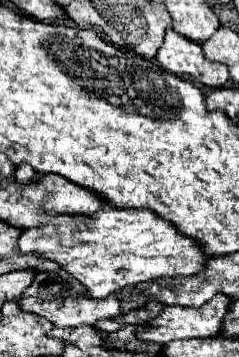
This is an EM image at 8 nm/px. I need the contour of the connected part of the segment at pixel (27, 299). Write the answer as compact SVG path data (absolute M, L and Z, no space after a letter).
M54 270L54 272L38 272L34 278L34 284L26 290L26 296L18 300L18 304L32 314L46 316L54 326L78 326L78 324L96 324L102 318L116 318L122 314L122 302L118 294L110 294L108 298L90 298L86 288L70 276L66 270Z

